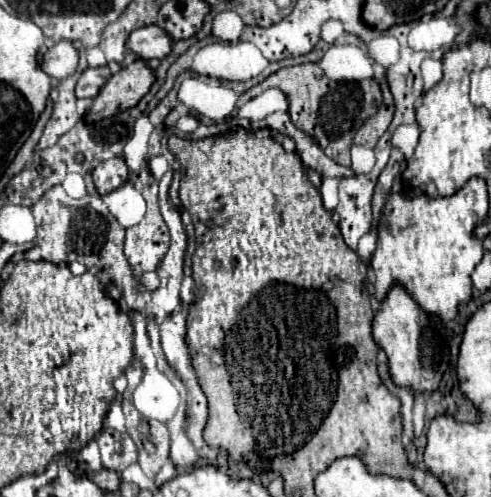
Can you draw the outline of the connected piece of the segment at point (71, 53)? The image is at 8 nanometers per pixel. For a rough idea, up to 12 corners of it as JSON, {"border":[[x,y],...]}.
{"border":[[59,41],[43,55],[41,69],[53,79],[75,73],[73,43]]}

